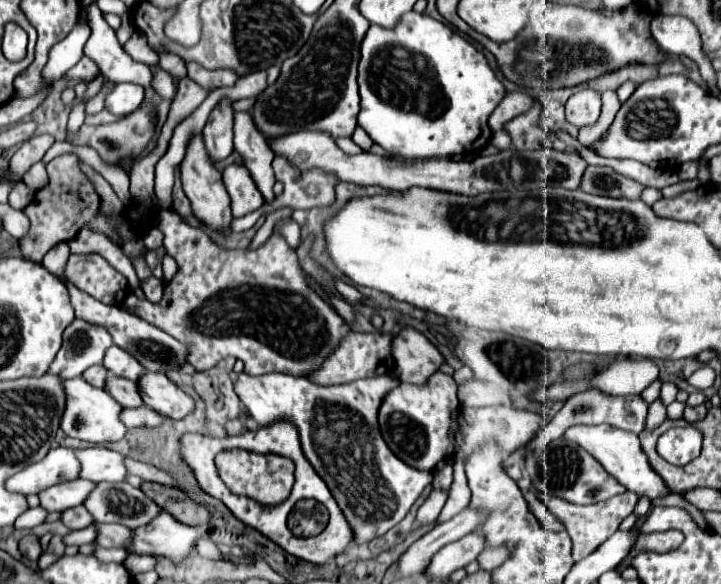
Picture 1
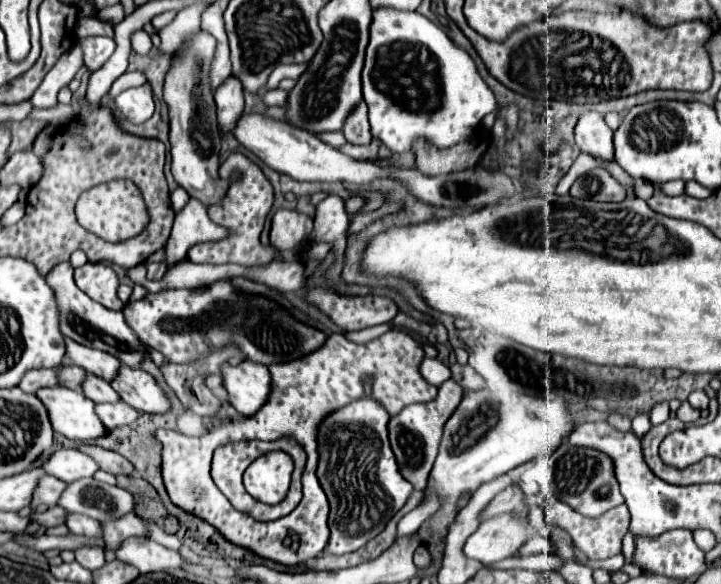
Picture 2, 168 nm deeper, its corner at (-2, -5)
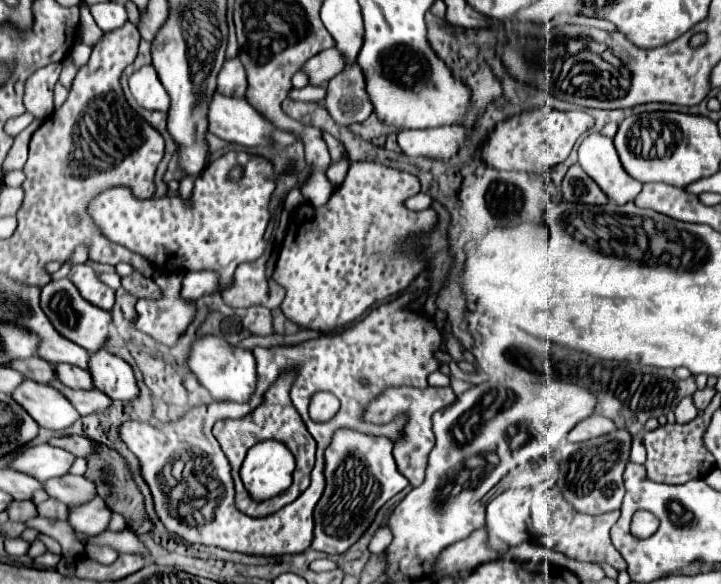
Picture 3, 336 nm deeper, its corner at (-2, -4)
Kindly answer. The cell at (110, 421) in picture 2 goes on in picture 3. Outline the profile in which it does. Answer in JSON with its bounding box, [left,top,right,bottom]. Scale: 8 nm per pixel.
[51,380,113,416]

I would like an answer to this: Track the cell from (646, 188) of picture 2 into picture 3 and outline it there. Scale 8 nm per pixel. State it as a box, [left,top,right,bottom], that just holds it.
[579,132,643,204]

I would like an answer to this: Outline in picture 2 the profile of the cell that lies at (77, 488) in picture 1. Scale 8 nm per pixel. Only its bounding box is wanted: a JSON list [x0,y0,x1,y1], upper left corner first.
[31,475,65,507]

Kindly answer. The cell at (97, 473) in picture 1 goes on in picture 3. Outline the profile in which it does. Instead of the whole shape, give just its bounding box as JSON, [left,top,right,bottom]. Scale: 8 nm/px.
[11,444,75,482]

